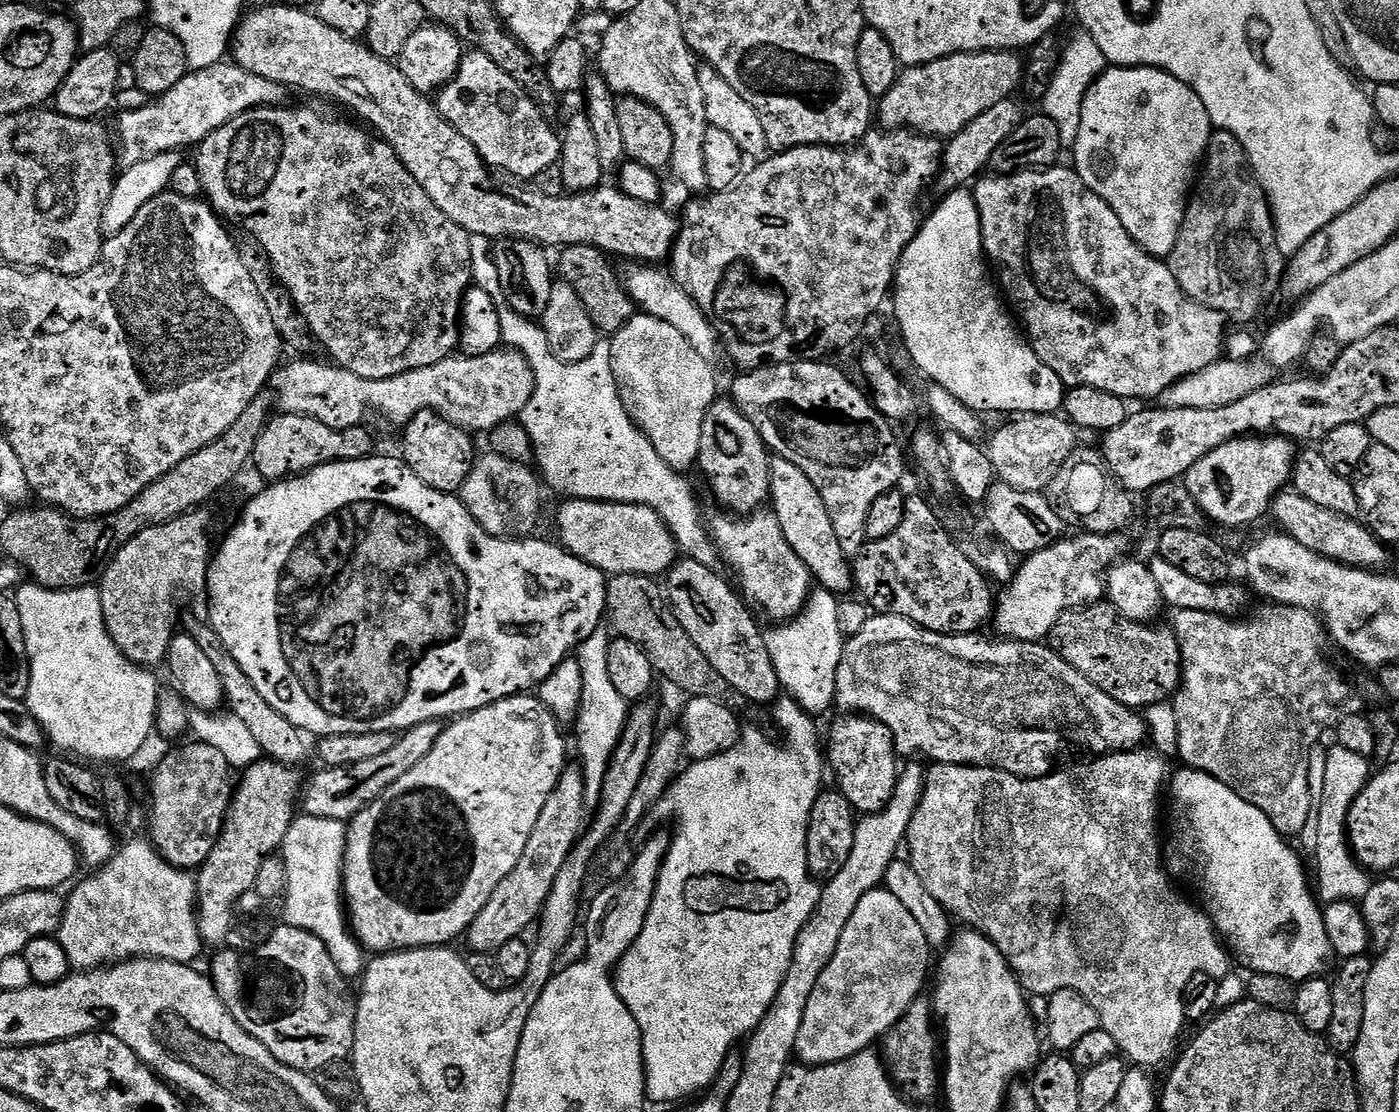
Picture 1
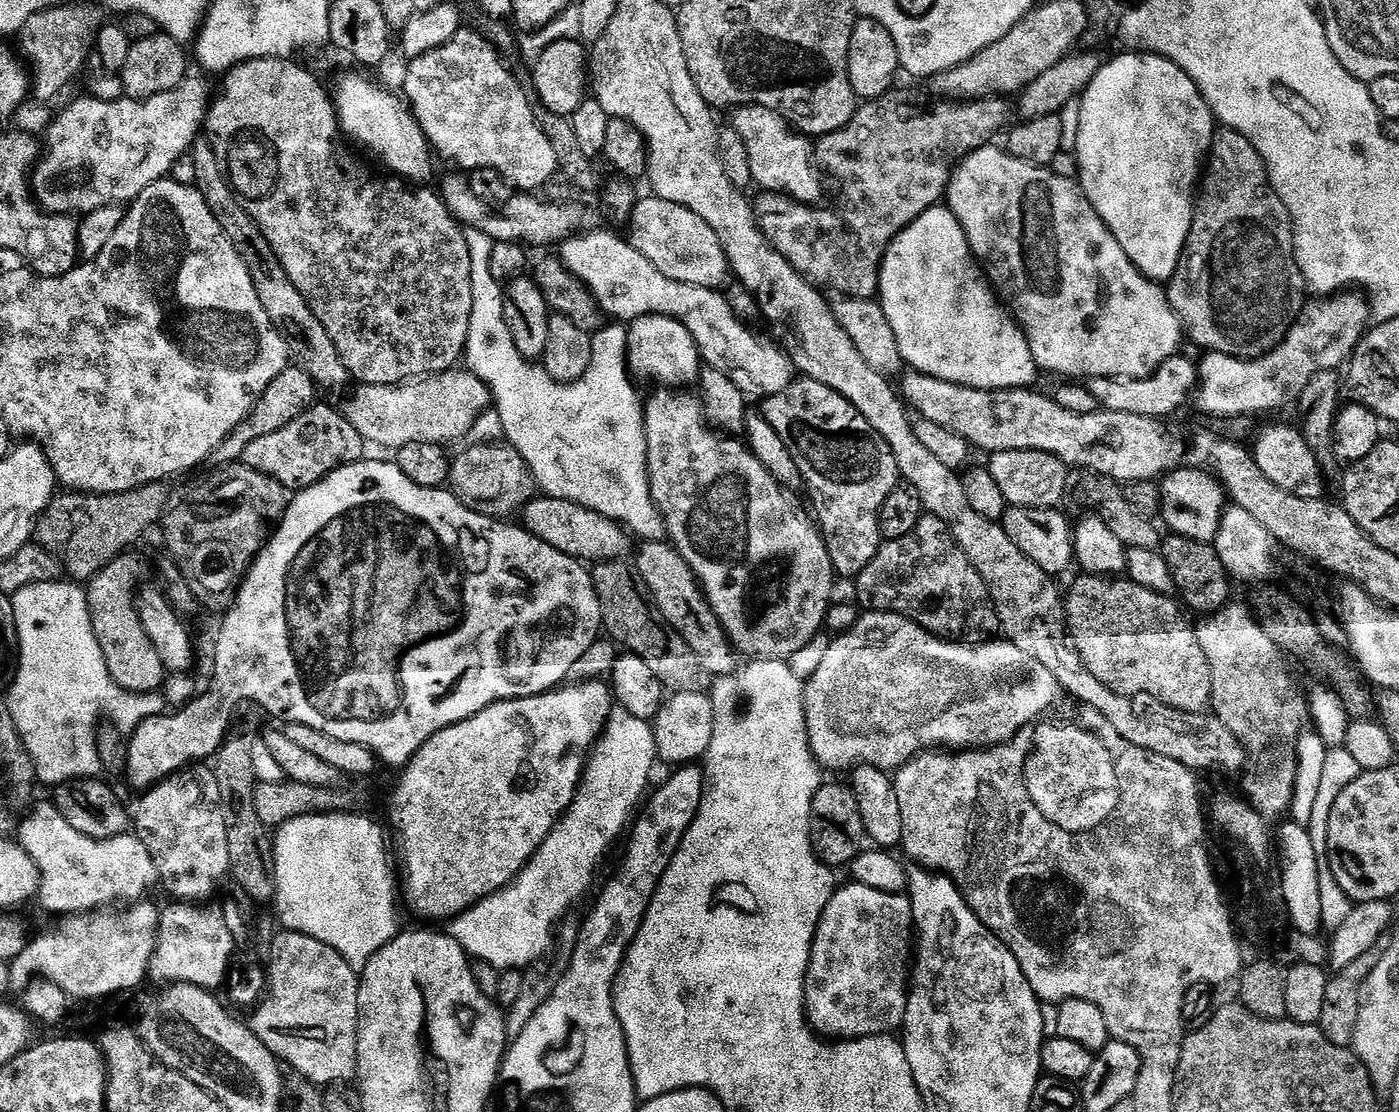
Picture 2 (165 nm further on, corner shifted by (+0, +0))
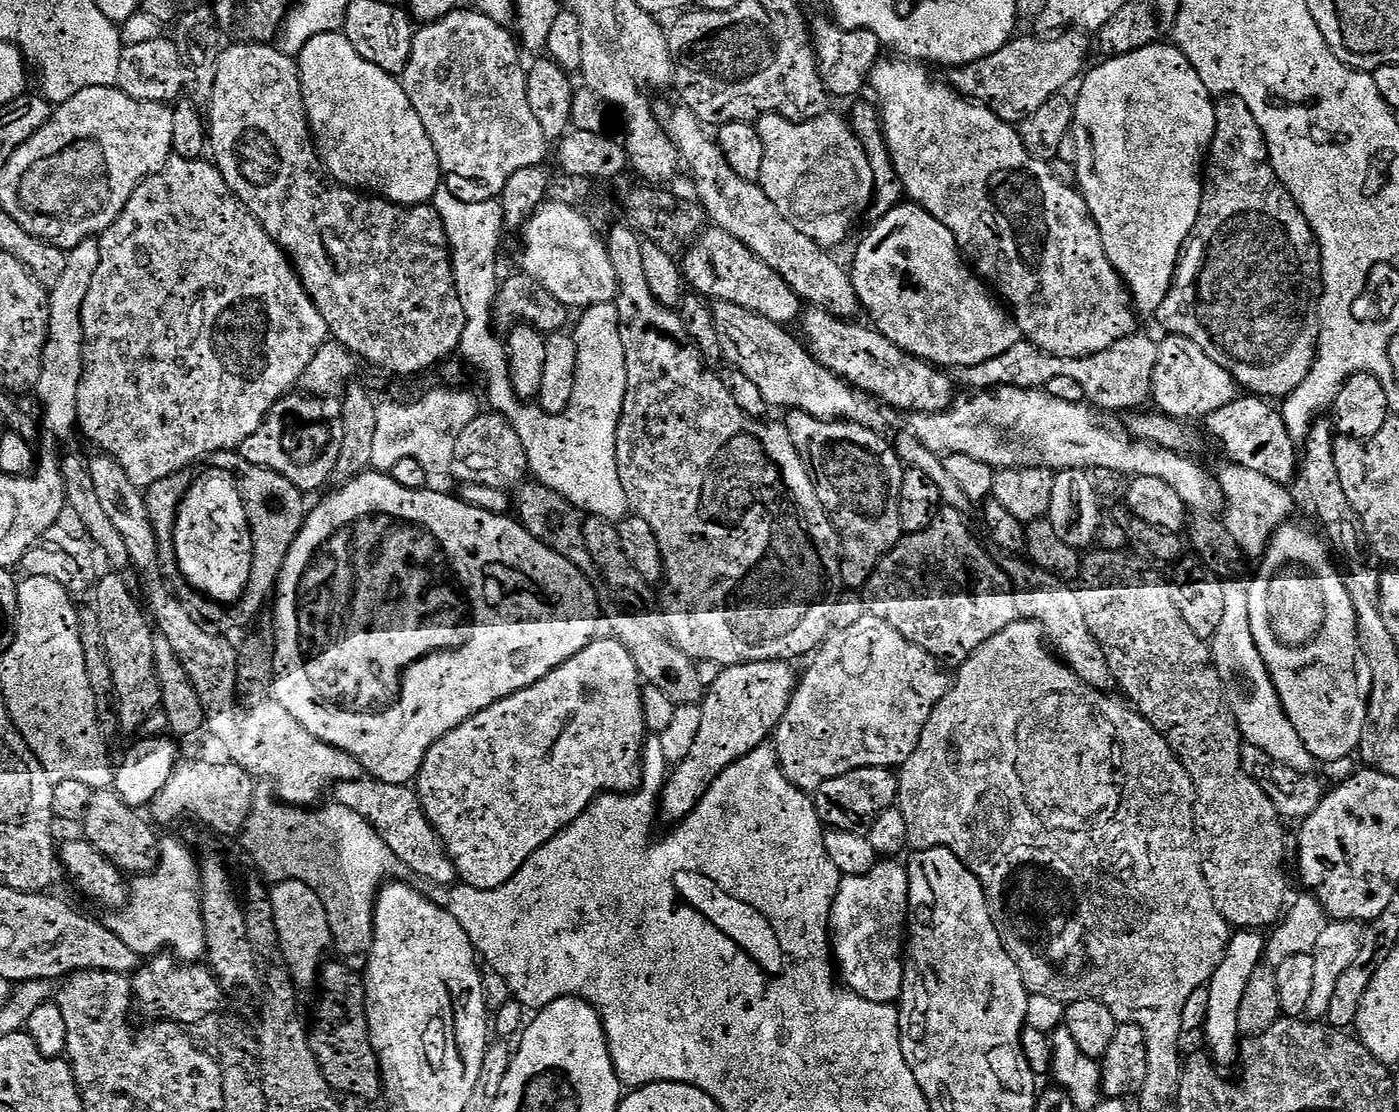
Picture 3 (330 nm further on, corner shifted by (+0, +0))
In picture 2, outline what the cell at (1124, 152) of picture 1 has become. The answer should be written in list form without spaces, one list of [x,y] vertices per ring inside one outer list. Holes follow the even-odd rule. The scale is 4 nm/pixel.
[[[1139,50],[1140,52],[1128,52],[1125,56],[1116,56],[1113,60],[1109,59],[1098,70],[1098,74],[1090,82],[1086,89],[1080,104],[1080,125],[1076,128],[1076,164],[1080,167],[1080,176],[1078,183],[1083,190],[1085,198],[1094,206],[1094,210],[1102,218],[1102,222],[1118,238],[1122,250],[1134,262],[1134,266],[1144,276],[1157,282],[1168,282],[1178,270],[1180,256],[1187,246],[1187,236],[1190,234],[1193,211],[1194,197],[1198,192],[1198,181],[1202,176],[1202,169],[1206,164],[1206,157],[1209,155],[1212,146],[1212,137],[1218,131],[1217,121],[1214,119],[1214,113],[1208,107],[1208,101],[1200,93],[1198,85],[1188,77],[1183,68],[1178,67],[1174,61],[1166,56],[1153,54],[1148,50]]]

